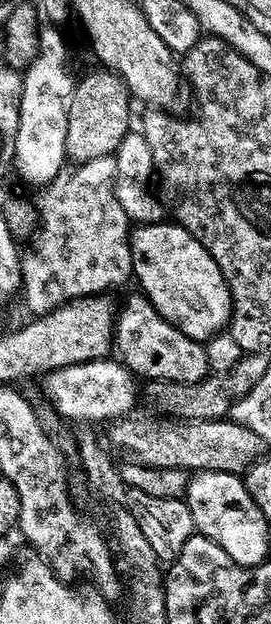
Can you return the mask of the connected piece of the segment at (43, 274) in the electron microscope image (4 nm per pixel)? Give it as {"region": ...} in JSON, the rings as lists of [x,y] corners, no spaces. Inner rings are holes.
{"region":[[[105,155],[104,157],[96,157],[87,163],[80,163],[71,166],[69,169],[63,169],[61,173],[53,179],[52,182],[47,183],[45,187],[41,188],[42,195],[36,199],[36,206],[40,216],[38,221],[38,230],[33,233],[32,240],[34,240],[34,251],[30,251],[21,256],[22,260],[22,286],[21,290],[26,291],[26,303],[34,310],[35,316],[45,315],[48,311],[54,311],[61,303],[69,303],[72,299],[82,299],[85,295],[100,295],[109,292],[109,287],[114,287],[117,283],[122,283],[127,278],[131,278],[134,266],[132,265],[132,257],[130,256],[130,232],[132,230],[132,223],[126,218],[124,209],[120,207],[117,201],[117,193],[115,191],[115,179],[117,177],[117,161],[114,155]]]}

